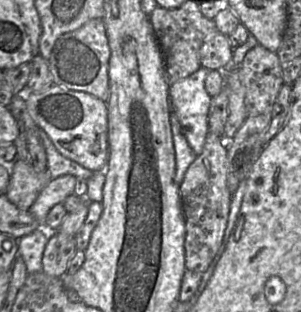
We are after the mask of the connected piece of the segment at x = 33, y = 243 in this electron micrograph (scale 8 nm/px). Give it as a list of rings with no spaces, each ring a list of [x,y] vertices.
[[[41,224],[30,234],[18,239],[17,255],[25,262],[28,273],[35,273],[42,270],[43,251],[51,237],[51,233],[46,228],[49,227],[46,224]]]

